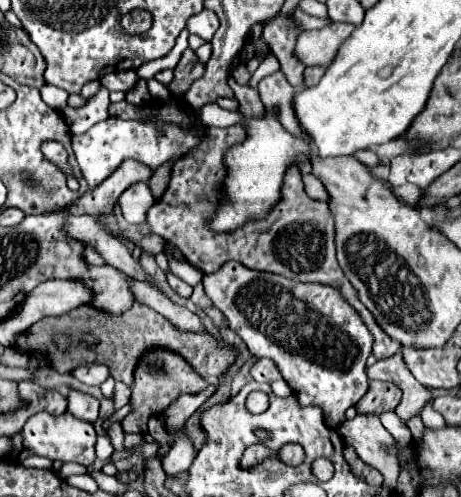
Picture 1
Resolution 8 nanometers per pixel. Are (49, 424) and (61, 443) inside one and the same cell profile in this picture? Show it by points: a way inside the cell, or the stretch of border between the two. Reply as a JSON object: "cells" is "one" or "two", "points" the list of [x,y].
{"cells":"one","points":[[54,434]]}

